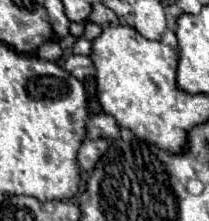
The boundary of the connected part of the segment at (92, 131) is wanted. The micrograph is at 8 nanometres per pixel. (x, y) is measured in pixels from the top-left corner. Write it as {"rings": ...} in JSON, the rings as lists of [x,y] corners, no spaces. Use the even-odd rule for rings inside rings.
{"rings":[[[104,112],[91,115],[86,124],[86,136],[90,140],[98,138],[118,138],[120,136],[120,126],[112,116]]]}

